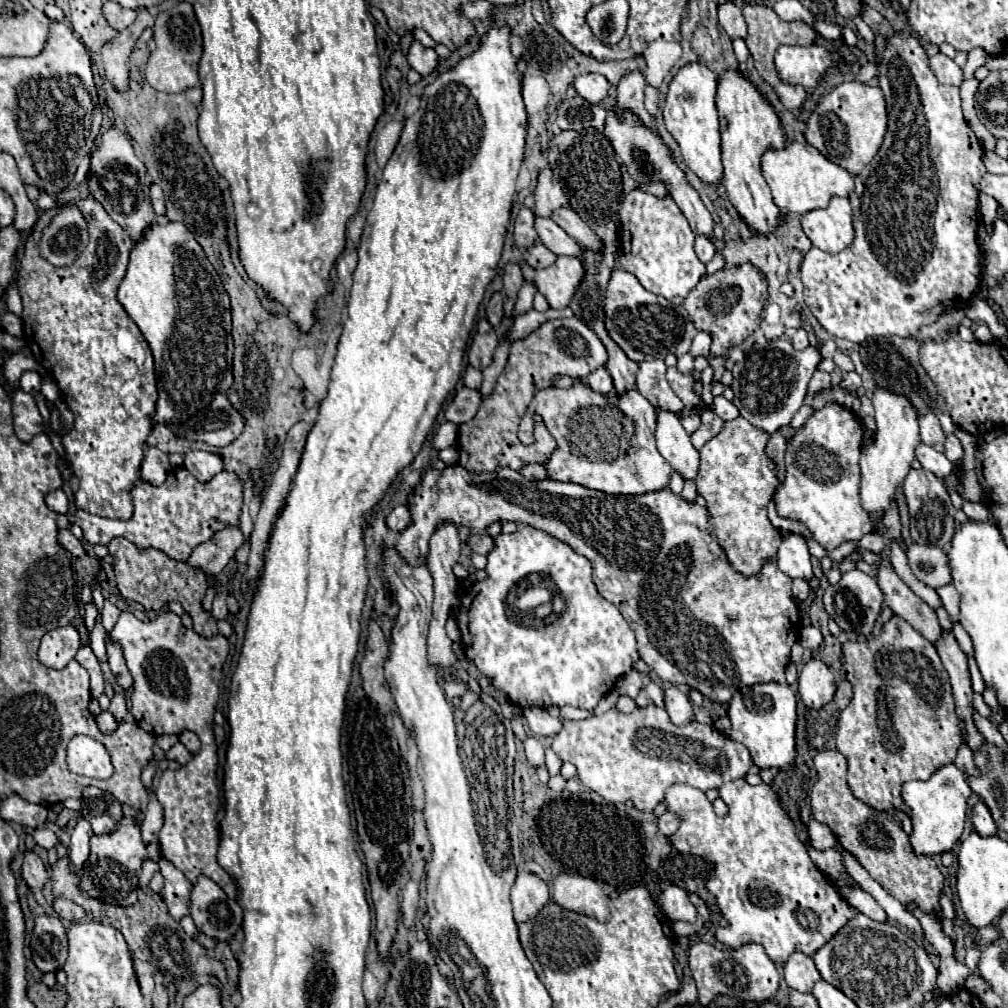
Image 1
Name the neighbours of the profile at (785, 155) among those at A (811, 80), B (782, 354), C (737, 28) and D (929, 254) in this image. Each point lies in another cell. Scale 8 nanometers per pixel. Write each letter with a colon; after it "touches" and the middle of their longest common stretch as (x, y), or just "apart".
A: apart
B: apart
C: apart
D: touches (853, 186)

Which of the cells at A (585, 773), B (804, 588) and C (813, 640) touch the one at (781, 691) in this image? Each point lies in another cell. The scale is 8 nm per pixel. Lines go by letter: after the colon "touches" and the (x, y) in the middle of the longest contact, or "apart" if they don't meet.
A: touches (745, 746)
B: apart
C: apart

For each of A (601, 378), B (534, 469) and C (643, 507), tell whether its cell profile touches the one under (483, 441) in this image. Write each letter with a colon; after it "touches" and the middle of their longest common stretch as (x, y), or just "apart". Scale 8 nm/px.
A: touches (594, 370)
B: touches (529, 462)
C: touches (487, 470)

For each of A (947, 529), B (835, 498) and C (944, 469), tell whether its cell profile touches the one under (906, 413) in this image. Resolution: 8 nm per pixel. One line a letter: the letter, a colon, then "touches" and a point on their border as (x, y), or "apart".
A: touches (905, 477)
B: touches (860, 485)
C: touches (915, 449)

